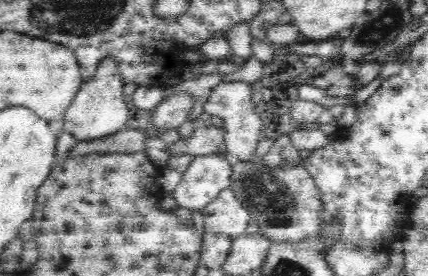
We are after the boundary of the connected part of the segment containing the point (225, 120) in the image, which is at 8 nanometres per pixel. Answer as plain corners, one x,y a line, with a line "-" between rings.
242,81
221,82
211,91
209,99
202,107
205,113
211,114
216,121
223,124
226,132
224,136
226,155
236,165
254,159
257,145
263,139
262,122
255,111
255,105
251,102
251,90
254,87
255,83

